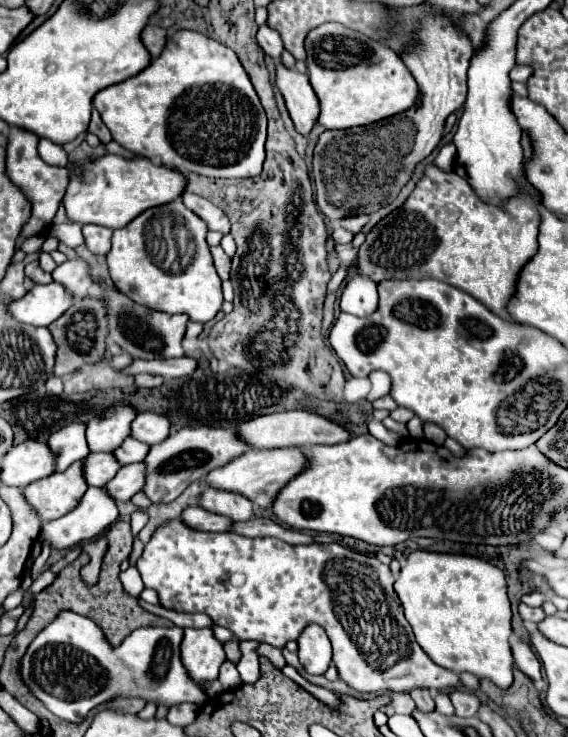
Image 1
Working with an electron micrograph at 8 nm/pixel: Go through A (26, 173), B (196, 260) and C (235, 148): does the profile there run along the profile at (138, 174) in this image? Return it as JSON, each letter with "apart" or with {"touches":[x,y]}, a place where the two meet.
{"A":{"touches":[67,186]},"B":{"touches":[144,211]},"C":{"touches":[160,163]}}

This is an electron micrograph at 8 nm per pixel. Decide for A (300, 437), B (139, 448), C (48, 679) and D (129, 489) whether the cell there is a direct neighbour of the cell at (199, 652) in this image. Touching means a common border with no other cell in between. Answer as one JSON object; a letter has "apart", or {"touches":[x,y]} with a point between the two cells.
{"A":"apart","B":"apart","C":{"touches":[184,665]},"D":"apart"}

